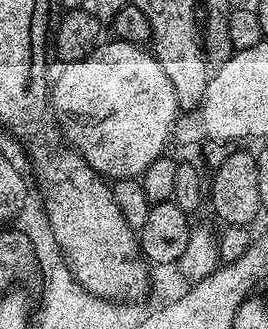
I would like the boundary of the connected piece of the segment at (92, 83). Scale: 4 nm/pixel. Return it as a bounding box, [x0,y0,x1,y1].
[51,39,179,182]

